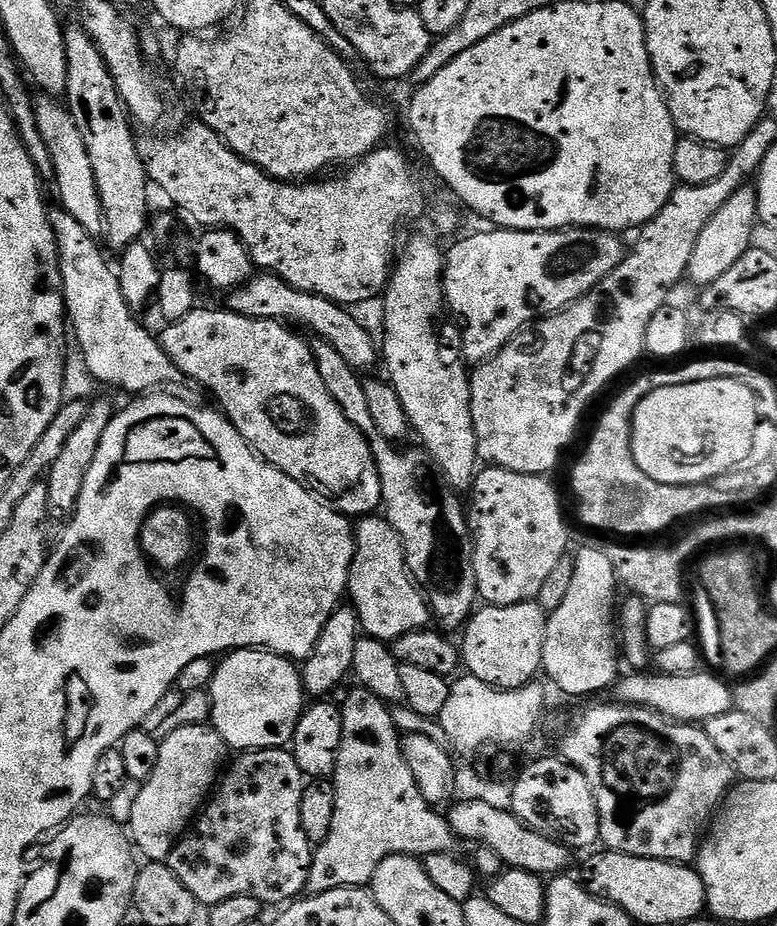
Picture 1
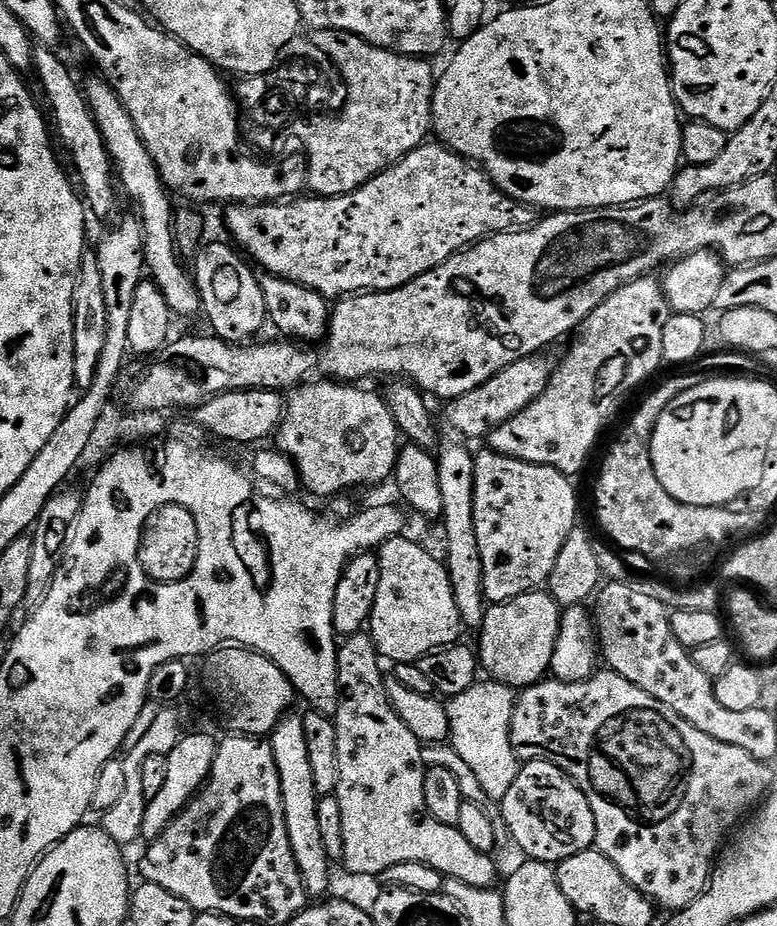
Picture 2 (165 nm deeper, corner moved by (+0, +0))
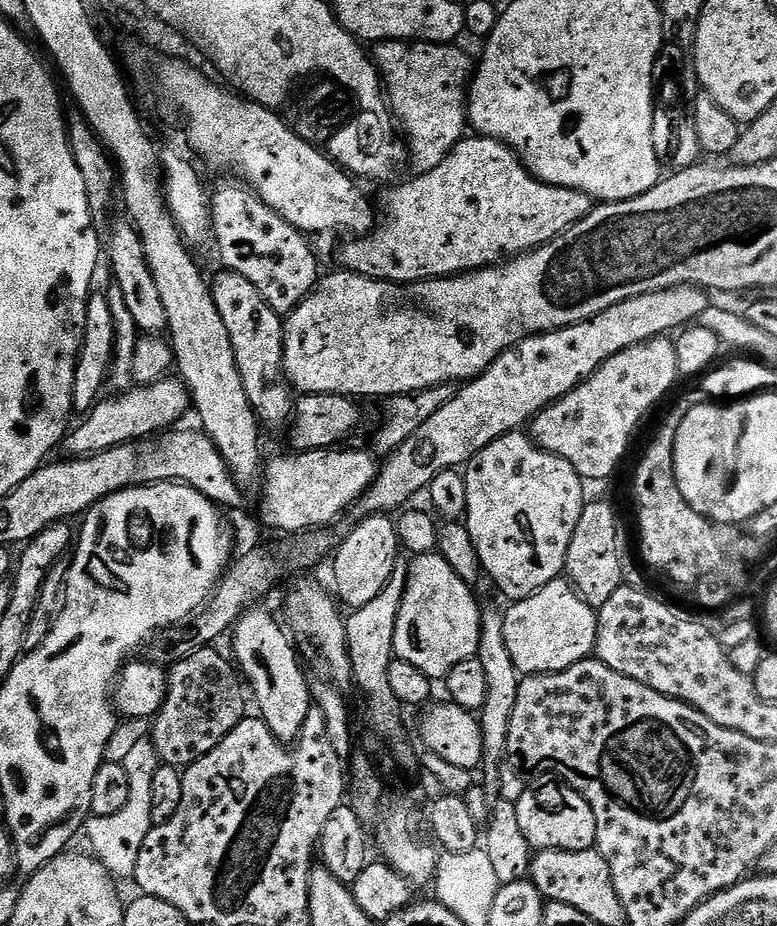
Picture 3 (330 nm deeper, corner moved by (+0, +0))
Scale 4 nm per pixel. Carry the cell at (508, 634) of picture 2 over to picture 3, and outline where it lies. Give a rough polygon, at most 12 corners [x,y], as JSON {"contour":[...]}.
{"contour":[[567,579],[504,612],[524,676],[596,651],[598,612]]}

